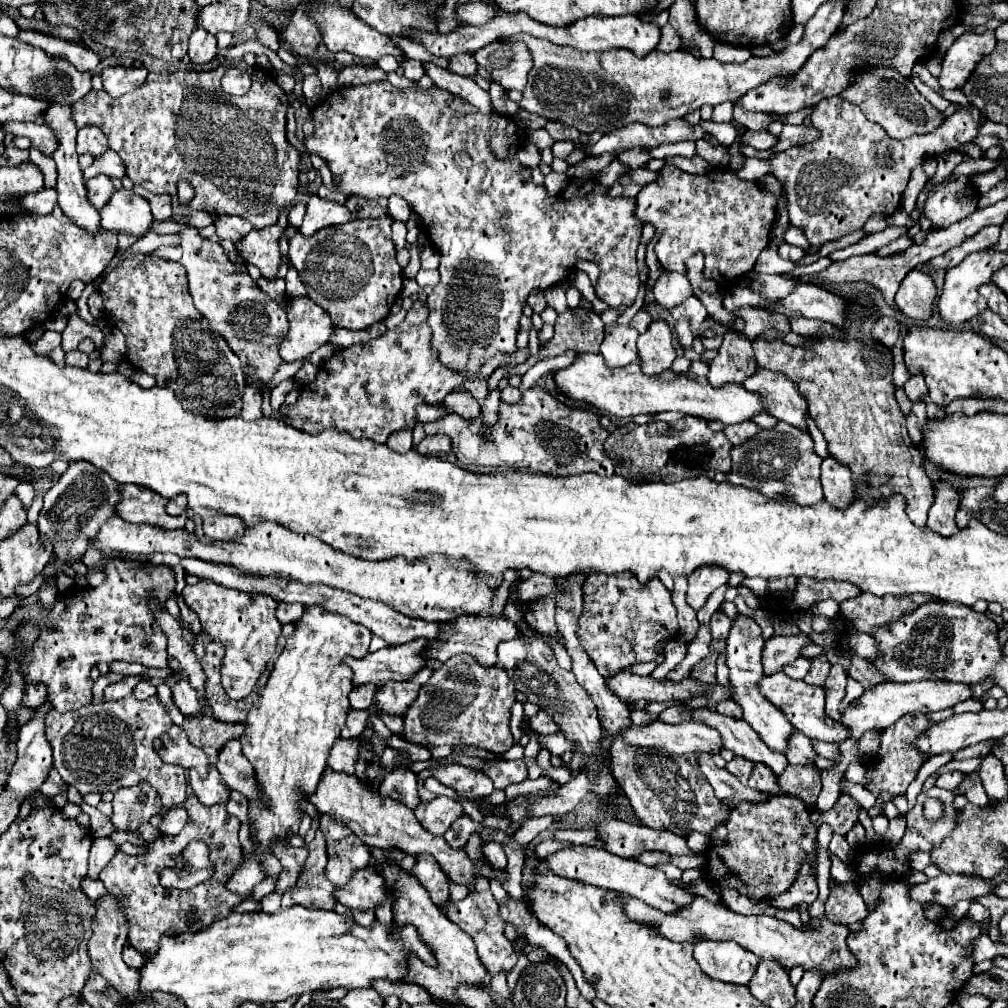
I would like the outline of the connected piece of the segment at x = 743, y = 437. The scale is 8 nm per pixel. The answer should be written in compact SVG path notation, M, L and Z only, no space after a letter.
M743 421L743 423L735 423L735 425L721 425L719 427L725 437L733 443L733 445L741 445L745 443L749 437L757 435L757 431L761 431L761 427L757 427L753 421Z

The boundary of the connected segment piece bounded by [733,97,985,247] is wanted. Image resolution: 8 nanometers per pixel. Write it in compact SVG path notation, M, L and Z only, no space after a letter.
M841 97L823 99L811 113L813 127L821 131L815 143L795 145L769 161L745 159L743 167L733 169L733 173L741 181L755 181L755 177L773 173L787 187L791 225L805 231L811 247L821 247L825 241L835 241L861 229L873 213L893 215L899 209L911 169L925 155L941 155L953 151L955 145L973 141L983 119L981 111L965 107L930 133L893 139L877 123L867 121L861 109L849 101Z

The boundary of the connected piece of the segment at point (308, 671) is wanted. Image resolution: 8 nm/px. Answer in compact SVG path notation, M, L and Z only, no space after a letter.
M307 605L301 619L295 621L295 631L287 639L283 653L273 663L267 685L257 693L239 741L243 755L255 767L265 799L271 801L269 807L249 805L251 841L259 843L261 853L269 853L269 843L275 837L287 837L287 829L299 829L301 795L315 791L329 749L339 739L349 713L347 697L353 689L353 671L343 659L365 657L369 641L371 631L367 627L321 605Z

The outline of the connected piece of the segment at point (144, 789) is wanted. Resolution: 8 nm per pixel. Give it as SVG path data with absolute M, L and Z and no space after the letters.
M141 781L133 787L119 789L113 799L113 825L119 831L137 831L137 827L149 821L151 815L161 811L157 793L149 783Z

